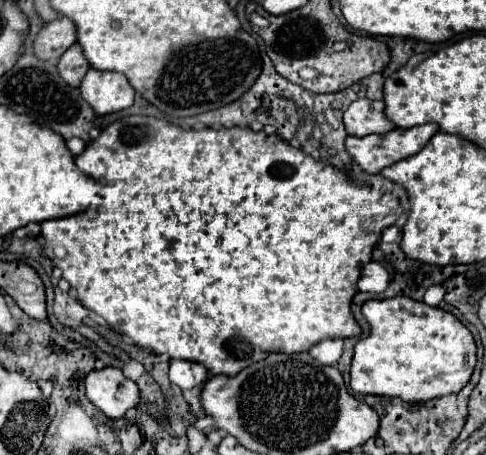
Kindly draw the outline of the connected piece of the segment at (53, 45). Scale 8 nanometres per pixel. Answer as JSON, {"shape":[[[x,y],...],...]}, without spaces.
{"shape":[[[58,17],[38,33],[34,41],[34,51],[40,59],[58,59],[74,43],[76,43],[74,21]]]}

